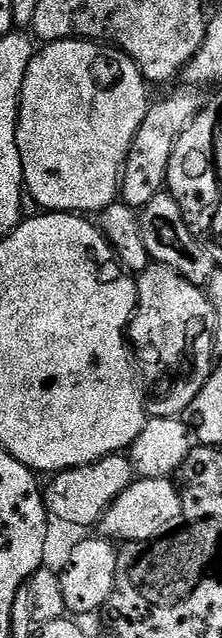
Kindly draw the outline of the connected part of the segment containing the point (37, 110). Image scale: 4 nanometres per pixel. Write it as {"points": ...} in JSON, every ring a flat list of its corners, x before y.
{"points":[[57,39,43,44,44,47,35,52,26,69,26,77,22,81,22,93,20,94,20,116,16,119,16,140,18,141,18,153,22,157,22,173,24,174,24,185,30,199,37,203,37,208,49,211,66,211,69,213,99,213,105,211,111,203,117,202,122,191,122,172,124,162,130,151,130,145,142,129,142,121,146,121,146,113,150,106,148,99,149,84,144,74,134,65,130,56,123,51,102,43,86,39]]}

